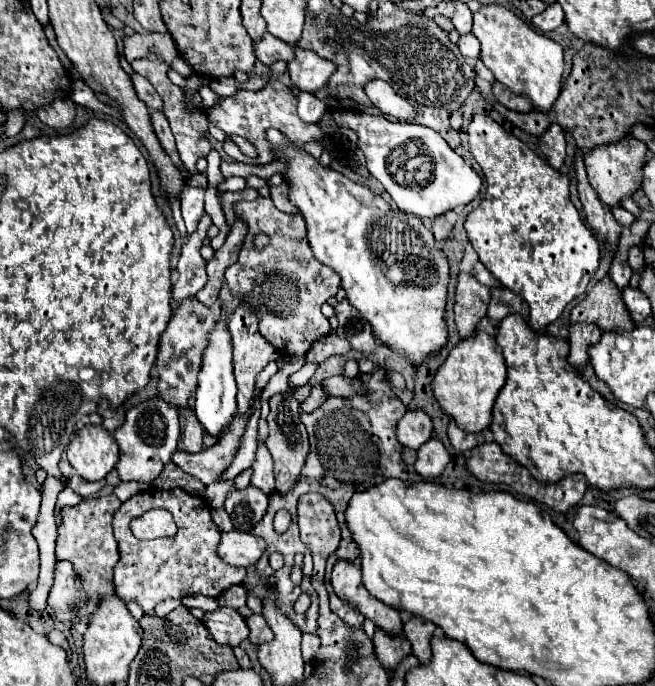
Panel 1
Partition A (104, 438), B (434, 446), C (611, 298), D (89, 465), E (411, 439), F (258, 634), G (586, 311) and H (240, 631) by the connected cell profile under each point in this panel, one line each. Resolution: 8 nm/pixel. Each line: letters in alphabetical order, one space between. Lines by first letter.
A D
B
C G
E
F
H

